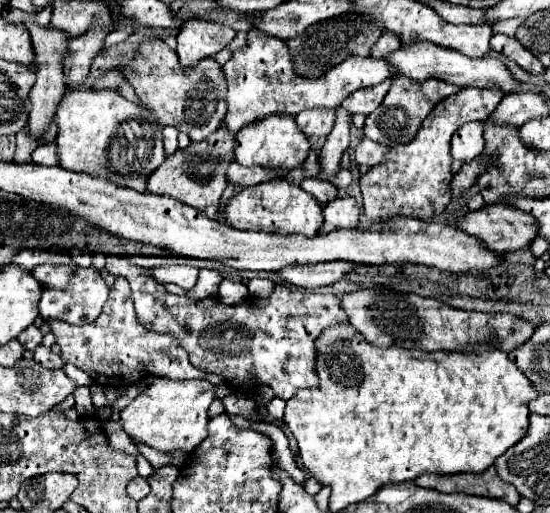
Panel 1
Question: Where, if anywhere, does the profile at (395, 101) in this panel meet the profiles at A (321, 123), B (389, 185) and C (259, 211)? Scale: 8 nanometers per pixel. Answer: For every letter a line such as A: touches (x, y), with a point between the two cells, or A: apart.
A: apart
B: touches (424, 119)
C: apart

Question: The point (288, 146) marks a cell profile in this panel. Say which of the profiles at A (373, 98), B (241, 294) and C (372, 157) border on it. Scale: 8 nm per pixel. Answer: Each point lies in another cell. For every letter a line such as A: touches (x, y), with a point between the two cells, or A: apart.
A: apart
B: apart
C: apart

